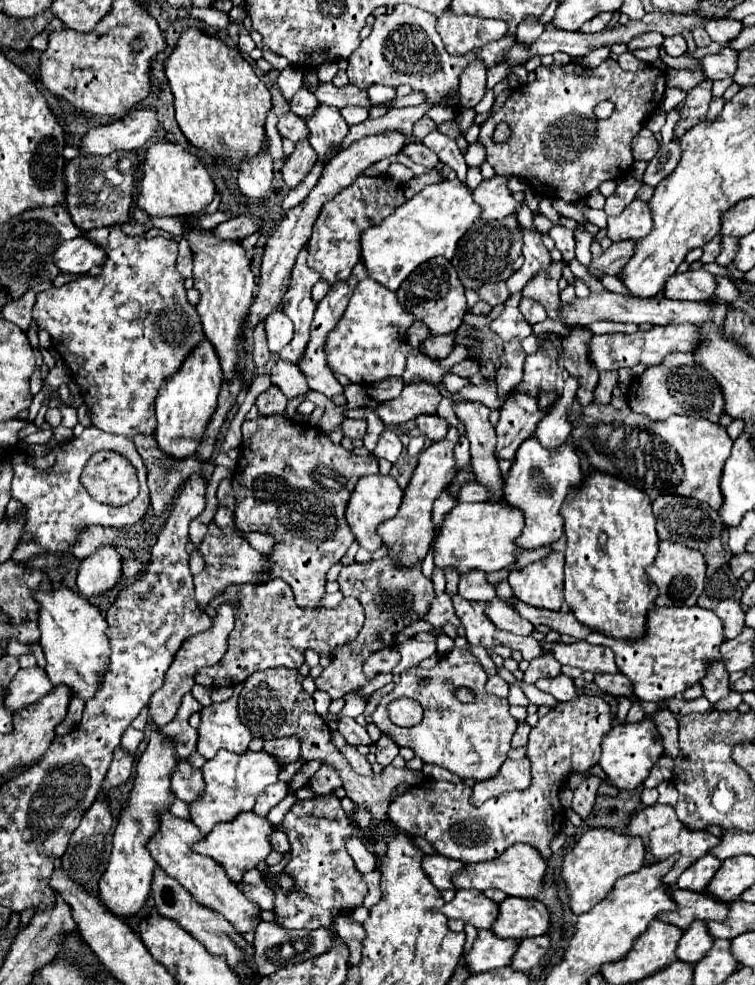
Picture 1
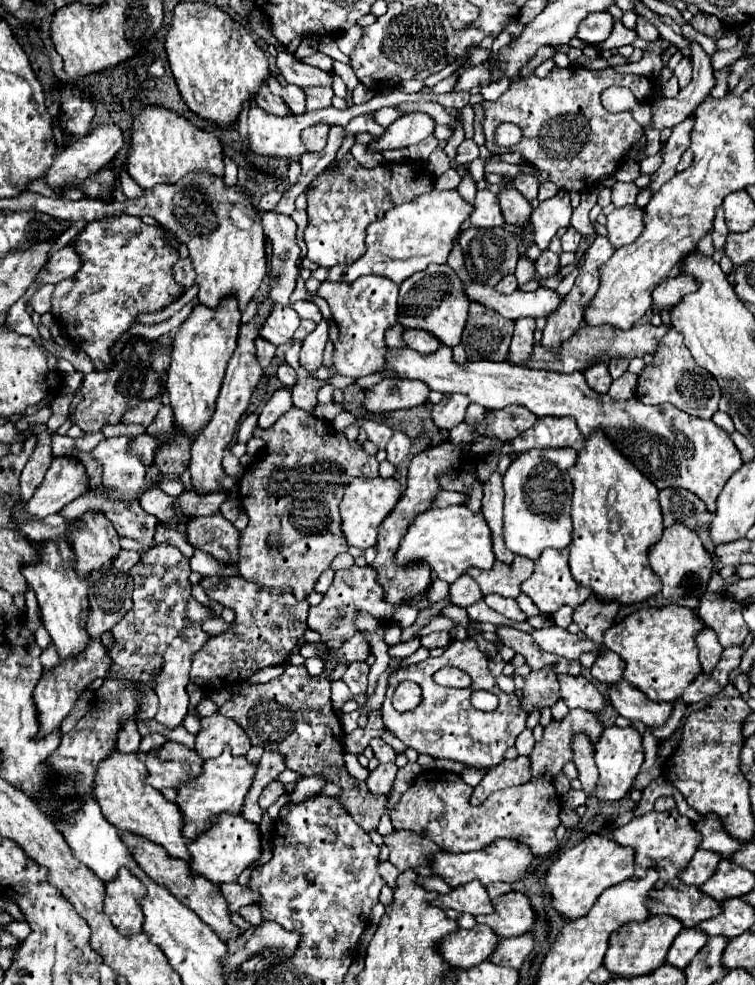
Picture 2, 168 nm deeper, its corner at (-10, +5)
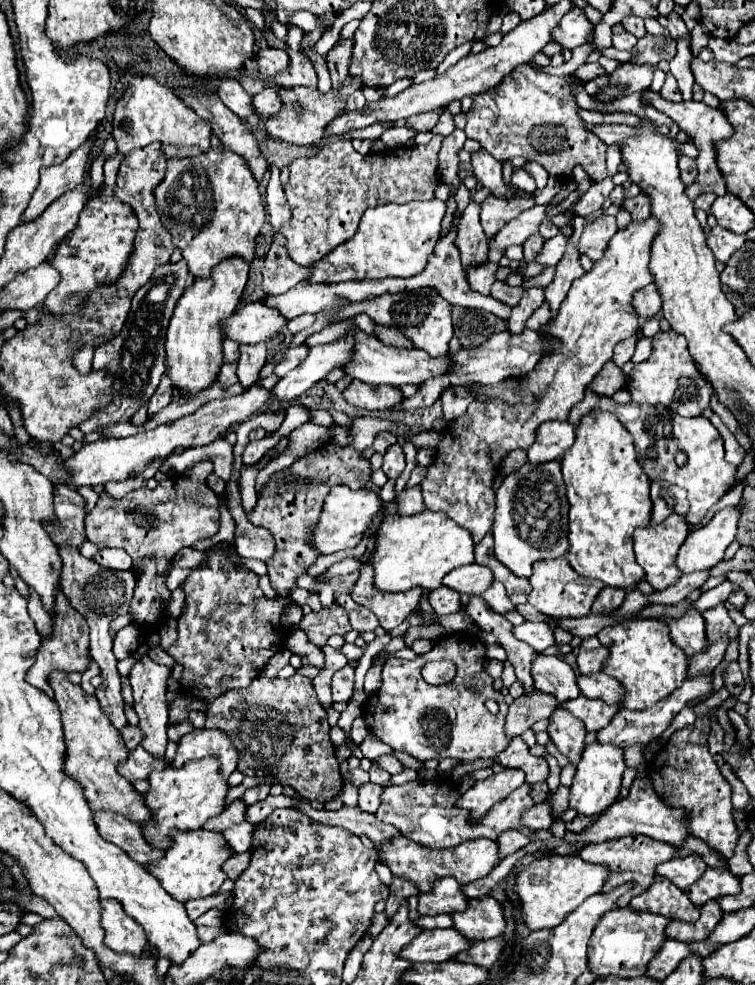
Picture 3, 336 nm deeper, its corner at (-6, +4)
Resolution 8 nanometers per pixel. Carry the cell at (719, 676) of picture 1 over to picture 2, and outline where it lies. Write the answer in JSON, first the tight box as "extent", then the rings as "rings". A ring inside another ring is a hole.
{"extent":[698,629,722,673],"rings":[[[704,629],[698,635],[698,649],[700,649],[700,663],[704,673],[712,673],[722,655],[722,645],[718,641],[718,635],[712,629]]]}

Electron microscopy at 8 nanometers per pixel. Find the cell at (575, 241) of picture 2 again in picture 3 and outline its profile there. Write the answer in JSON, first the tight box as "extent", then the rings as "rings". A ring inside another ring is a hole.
{"extent":[536,232,566,268],"rings":[[[560,232],[558,236],[554,236],[554,238],[550,238],[550,240],[544,242],[542,250],[538,252],[536,262],[540,266],[544,266],[544,268],[556,266],[560,262],[560,258],[564,256],[564,250],[566,250],[566,236]]]}

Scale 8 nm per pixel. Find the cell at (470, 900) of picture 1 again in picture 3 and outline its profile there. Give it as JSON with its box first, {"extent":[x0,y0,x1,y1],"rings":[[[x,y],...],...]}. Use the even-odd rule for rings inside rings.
{"extent":[418,876,468,916],"rings":[[[446,876],[438,878],[432,884],[432,890],[426,894],[420,894],[418,912],[420,916],[434,916],[434,914],[452,914],[458,910],[464,910],[468,906],[466,896],[460,892],[460,884]]]}

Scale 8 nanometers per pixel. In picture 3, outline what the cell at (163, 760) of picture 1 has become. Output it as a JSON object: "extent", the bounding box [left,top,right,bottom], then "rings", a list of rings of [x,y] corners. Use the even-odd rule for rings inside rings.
{"extent":[100,900,146,956],"rings":[[[102,900],[102,918],[100,924],[106,932],[104,944],[112,948],[114,952],[130,952],[134,956],[140,956],[142,950],[146,950],[146,932],[134,918],[126,916],[122,910],[122,904],[118,900]]]}

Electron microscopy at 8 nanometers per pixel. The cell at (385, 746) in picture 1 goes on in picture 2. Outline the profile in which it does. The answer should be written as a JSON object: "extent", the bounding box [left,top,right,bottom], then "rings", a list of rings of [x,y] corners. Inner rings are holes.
{"extent":[366,763,398,793],"rings":[[[382,763],[382,765],[378,765],[370,773],[370,777],[366,781],[368,787],[370,787],[370,791],[372,793],[390,793],[392,781],[396,777],[396,771],[398,771],[398,767],[394,763]]]}

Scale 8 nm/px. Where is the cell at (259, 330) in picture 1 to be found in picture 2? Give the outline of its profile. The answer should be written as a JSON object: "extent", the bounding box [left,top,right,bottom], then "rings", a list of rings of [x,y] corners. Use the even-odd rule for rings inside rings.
{"extent":[256,337,276,367],"rings":[[[258,337],[258,339],[256,339],[256,357],[258,357],[258,363],[260,363],[262,367],[266,367],[266,365],[274,359],[274,355],[276,355],[276,347],[270,345],[270,341]]]}

